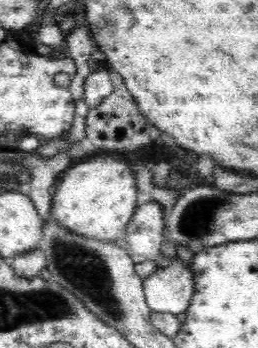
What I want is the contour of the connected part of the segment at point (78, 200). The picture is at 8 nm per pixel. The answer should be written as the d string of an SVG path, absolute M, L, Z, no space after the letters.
M119 155L77 161L64 172L59 189L52 196L50 216L63 229L95 241L122 242L127 224L137 209L135 177L127 161Z

